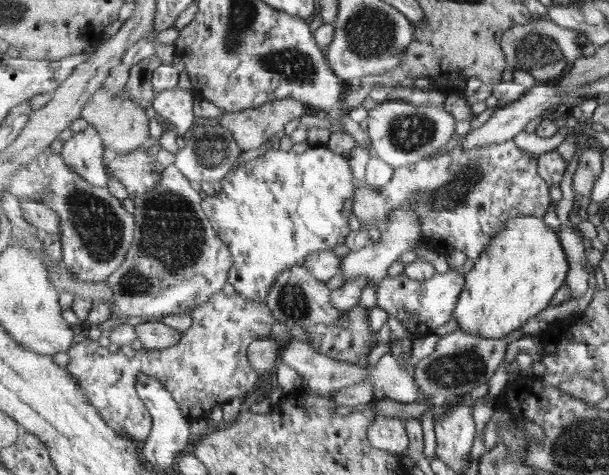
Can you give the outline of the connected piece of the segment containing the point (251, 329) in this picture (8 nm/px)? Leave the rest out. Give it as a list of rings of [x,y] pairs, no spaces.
[[[220,291],[212,295],[212,299],[196,306],[191,313],[192,325],[182,333],[180,342],[161,351],[151,351],[141,348],[134,350],[130,345],[122,346],[115,353],[110,352],[106,346],[100,346],[98,341],[86,340],[72,345],[70,362],[66,370],[76,378],[78,387],[85,393],[88,401],[96,406],[96,410],[102,414],[102,418],[119,434],[124,434],[132,440],[143,443],[152,432],[152,413],[139,396],[135,383],[140,374],[154,375],[164,387],[173,395],[174,401],[180,404],[180,410],[190,421],[198,418],[208,419],[216,406],[228,404],[233,398],[244,399],[248,396],[256,384],[262,380],[259,372],[250,364],[248,349],[256,339],[269,338],[274,322],[277,322],[267,302],[254,302],[246,296],[235,292],[233,295]]]

